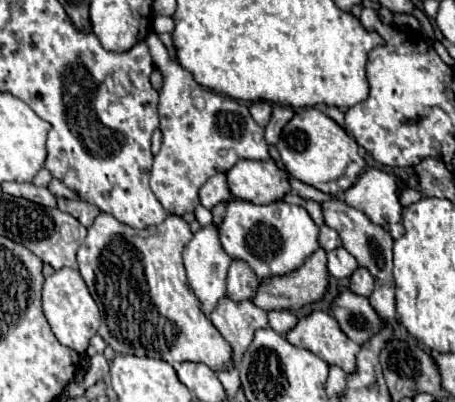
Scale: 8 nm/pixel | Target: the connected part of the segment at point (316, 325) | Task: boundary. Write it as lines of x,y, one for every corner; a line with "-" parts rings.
311,310
303,314
295,328
283,334
293,346
311,350
327,364
337,364
345,372
355,370
355,354
359,352
359,344
349,340
333,316
323,310

